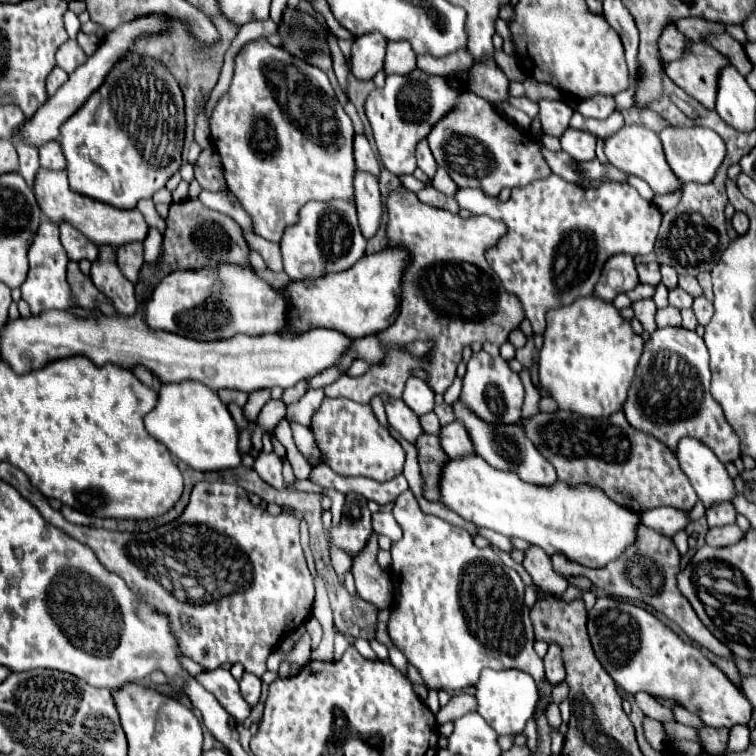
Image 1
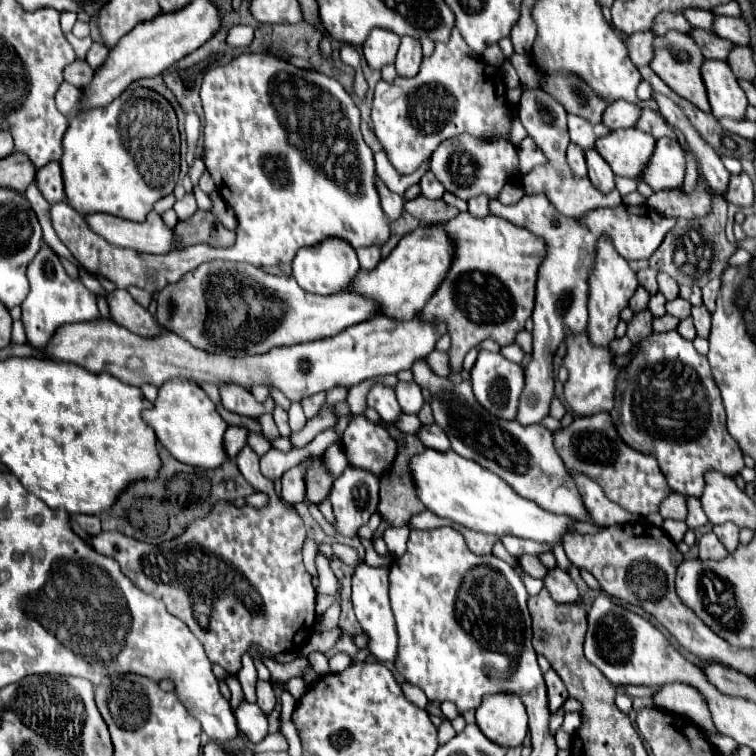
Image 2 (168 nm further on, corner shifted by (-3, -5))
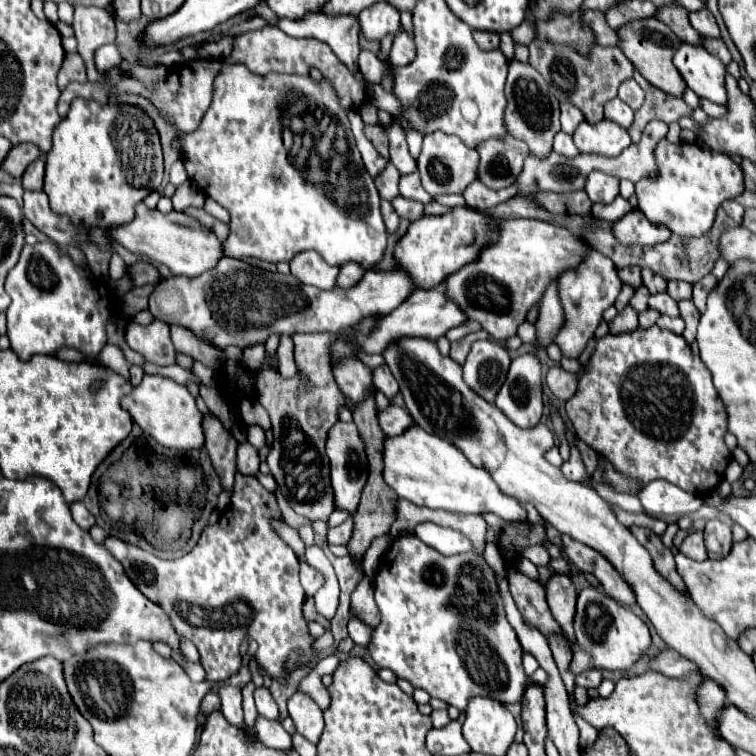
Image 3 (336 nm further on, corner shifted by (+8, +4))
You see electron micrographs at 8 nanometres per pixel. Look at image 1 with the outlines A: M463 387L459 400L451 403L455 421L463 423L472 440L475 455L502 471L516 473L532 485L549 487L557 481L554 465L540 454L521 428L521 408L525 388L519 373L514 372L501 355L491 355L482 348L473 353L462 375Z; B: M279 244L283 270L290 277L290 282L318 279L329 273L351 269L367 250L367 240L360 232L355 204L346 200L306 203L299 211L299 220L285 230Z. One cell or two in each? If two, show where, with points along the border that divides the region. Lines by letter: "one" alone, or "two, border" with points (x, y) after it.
A: two, border (459, 400), (488, 422), (504, 424), (520, 422)
B: one

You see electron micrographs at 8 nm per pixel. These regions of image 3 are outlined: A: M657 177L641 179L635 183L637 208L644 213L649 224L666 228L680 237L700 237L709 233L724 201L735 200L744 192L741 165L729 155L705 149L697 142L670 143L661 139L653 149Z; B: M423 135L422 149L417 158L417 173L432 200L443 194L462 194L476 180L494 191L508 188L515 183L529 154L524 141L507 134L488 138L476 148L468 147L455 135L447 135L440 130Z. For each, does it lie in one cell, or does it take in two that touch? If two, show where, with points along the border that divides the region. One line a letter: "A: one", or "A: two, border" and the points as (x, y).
A: one
B: two, border (475, 148), (474, 150), (478, 156), (475, 173), (477, 179)

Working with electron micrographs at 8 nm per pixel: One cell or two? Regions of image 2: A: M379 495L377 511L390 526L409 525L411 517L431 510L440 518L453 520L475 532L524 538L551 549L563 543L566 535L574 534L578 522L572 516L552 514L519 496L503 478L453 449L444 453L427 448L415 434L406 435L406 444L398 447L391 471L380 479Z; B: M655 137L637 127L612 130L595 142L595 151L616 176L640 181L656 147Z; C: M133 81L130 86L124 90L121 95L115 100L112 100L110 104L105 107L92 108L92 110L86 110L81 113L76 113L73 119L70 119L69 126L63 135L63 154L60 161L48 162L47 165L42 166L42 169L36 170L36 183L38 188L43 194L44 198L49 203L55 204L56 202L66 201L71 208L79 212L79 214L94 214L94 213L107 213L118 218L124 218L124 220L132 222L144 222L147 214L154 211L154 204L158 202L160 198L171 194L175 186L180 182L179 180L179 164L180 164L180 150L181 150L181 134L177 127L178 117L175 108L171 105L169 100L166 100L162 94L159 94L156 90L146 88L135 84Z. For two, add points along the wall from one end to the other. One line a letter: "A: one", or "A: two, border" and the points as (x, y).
A: two, border (427, 449), (423, 450), (409, 462), (410, 473), (418, 497), (426, 509)
B: one
C: two, border (60, 161), (62, 181), (66, 200)

